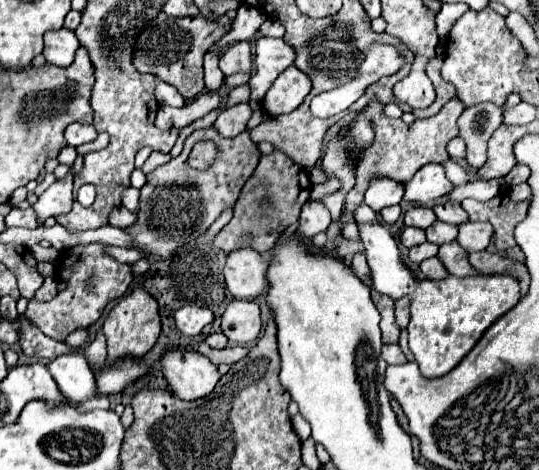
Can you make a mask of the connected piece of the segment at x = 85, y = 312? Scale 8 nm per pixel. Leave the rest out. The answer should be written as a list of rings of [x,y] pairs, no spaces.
[[[89,244],[83,248],[69,248],[61,252],[61,268],[57,270],[57,276],[65,284],[65,290],[49,302],[29,300],[27,306],[27,318],[31,318],[31,322],[35,322],[45,336],[53,340],[65,340],[65,336],[71,332],[83,327],[88,328],[101,316],[101,312],[111,300],[117,300],[125,294],[127,286],[133,280],[131,266],[115,262],[103,250],[105,246],[101,244]]]

